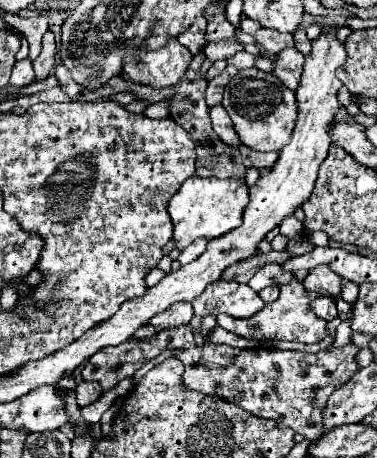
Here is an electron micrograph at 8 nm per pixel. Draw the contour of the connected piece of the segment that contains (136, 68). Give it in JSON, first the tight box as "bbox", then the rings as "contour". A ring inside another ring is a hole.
{"bbox":[126,40,192,88],"contour":[[[170,40],[166,48],[150,52],[148,48],[126,48],[126,80],[148,84],[152,88],[176,86],[192,62],[182,44]],[[138,58],[138,60],[136,60]]]}

